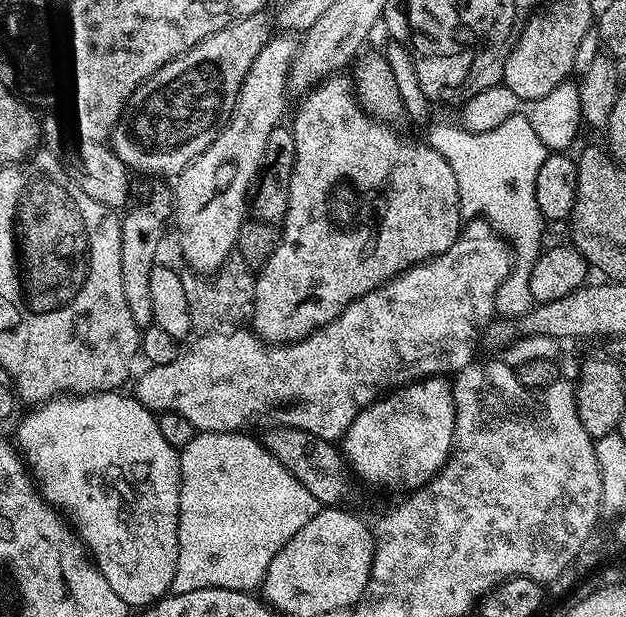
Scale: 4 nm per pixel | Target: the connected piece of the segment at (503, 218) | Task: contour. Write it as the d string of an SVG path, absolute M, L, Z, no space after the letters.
M510 117L504 123L499 123L493 130L477 133L465 129L460 123L435 125L428 129L433 128L429 131L428 137L426 136L426 141L434 151L438 151L438 155L446 159L446 163L450 163L450 171L454 171L454 179L458 179L461 214L472 219L481 217L490 222L492 228L509 242L514 250L515 261L510 275L506 275L506 279L496 292L496 313L504 317L523 316L532 310L534 304L530 295L530 271L545 244L543 241L546 222L544 216L538 211L538 199L534 199L534 183L537 182L538 171L550 151L544 146L528 119L524 117Z

